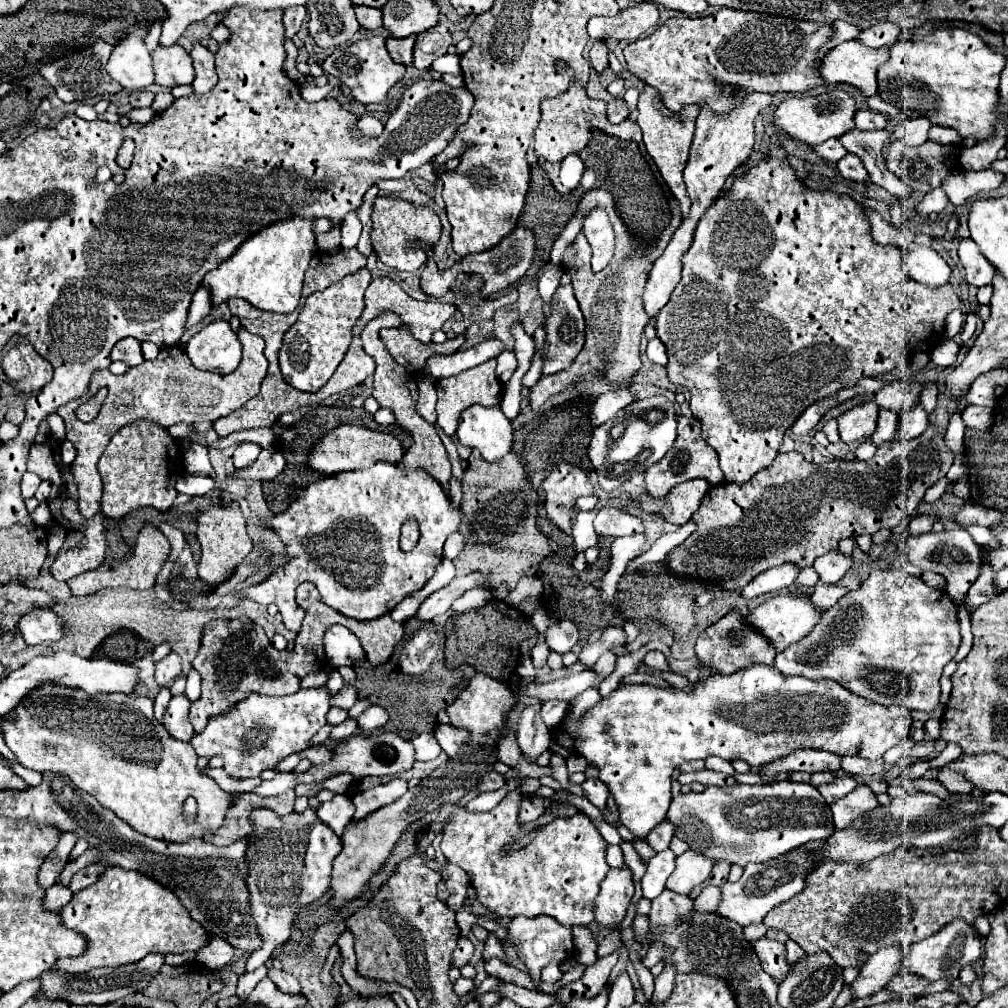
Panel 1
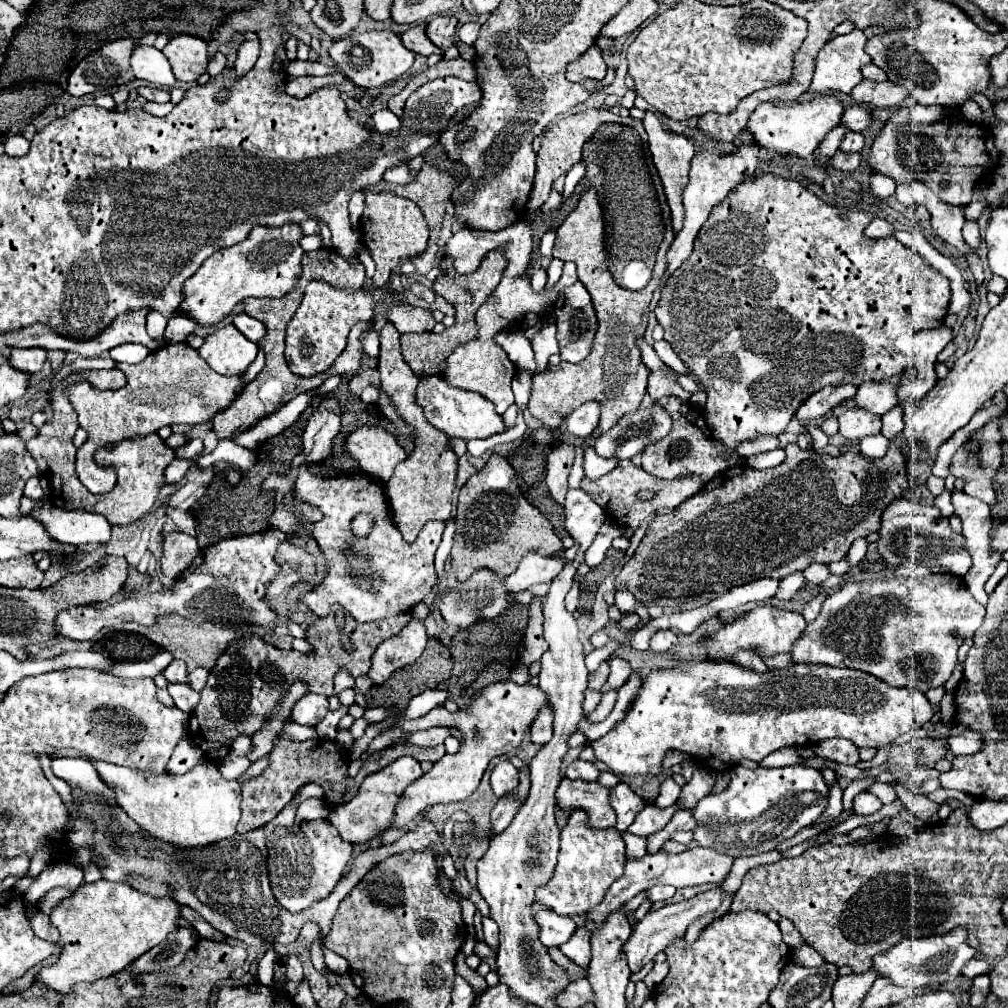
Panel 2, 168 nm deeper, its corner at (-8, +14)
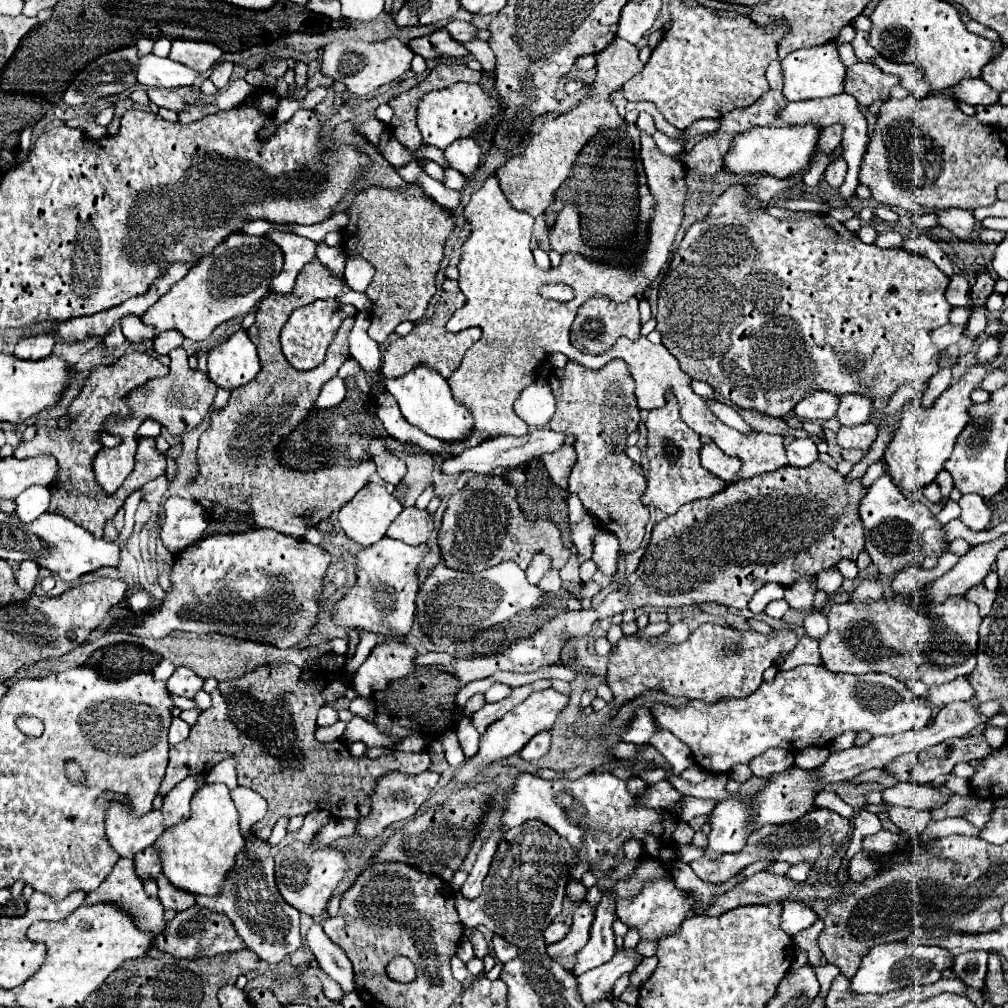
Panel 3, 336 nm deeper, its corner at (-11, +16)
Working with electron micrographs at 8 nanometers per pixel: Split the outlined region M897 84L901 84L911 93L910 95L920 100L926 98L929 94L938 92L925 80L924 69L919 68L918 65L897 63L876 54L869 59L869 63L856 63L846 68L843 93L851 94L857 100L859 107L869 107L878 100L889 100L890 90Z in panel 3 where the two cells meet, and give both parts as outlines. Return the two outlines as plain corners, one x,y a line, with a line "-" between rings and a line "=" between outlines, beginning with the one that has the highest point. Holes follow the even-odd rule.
876,54
869,59
869,64
879,68
885,74
892,74
901,78
901,86
905,87
916,99
922,100
929,94
937,93
929,82
925,80
924,69
919,68
916,64
897,63
895,61
886,60
883,56
=
856,63
846,68
843,93
851,94
857,100
859,107
869,107
878,100
889,100
890,90
897,84
901,84
899,76
885,74
869,63

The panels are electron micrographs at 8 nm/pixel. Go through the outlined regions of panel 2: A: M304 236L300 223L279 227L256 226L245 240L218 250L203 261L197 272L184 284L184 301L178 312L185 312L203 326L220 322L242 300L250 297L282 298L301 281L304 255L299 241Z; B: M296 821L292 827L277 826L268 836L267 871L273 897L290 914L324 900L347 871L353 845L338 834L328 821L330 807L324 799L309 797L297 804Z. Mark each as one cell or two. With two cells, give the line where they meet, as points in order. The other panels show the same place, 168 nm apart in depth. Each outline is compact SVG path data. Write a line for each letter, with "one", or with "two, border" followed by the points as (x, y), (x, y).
A: one
B: two, border (326, 819), (319, 817), (296, 820)

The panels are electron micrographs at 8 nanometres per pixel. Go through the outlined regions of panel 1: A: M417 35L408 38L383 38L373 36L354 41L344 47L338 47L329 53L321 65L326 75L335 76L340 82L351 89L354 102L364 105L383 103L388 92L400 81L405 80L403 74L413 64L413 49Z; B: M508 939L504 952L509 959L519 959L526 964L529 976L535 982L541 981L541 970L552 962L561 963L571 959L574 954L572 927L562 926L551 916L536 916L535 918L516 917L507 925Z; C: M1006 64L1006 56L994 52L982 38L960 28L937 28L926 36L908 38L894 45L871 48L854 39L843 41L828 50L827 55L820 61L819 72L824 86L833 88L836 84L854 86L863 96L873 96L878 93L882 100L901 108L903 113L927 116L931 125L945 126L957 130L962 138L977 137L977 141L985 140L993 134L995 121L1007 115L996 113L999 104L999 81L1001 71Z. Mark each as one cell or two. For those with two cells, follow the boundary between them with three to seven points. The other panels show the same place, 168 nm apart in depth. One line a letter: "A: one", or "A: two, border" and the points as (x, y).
A: two, border (386, 39), (385, 46), (388, 54), (396, 62), (408, 68)
B: one
C: two, border (890, 45), (886, 62), (875, 73), (878, 92)

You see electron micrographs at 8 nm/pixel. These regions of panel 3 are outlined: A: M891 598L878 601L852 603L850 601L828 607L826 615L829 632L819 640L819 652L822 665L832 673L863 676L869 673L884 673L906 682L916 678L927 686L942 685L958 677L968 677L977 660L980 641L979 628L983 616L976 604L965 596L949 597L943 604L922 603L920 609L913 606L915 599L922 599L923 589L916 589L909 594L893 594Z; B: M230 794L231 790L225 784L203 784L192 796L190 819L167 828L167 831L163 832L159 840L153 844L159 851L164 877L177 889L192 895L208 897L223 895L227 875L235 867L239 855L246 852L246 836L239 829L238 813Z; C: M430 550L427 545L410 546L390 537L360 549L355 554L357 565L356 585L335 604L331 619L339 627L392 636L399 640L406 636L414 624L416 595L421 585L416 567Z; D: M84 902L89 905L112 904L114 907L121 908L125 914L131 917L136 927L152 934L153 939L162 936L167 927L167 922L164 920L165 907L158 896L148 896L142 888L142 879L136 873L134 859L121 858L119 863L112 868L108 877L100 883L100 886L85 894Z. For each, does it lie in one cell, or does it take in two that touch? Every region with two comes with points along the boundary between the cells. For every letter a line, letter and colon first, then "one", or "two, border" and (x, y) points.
A: one
B: one
C: one
D: one

